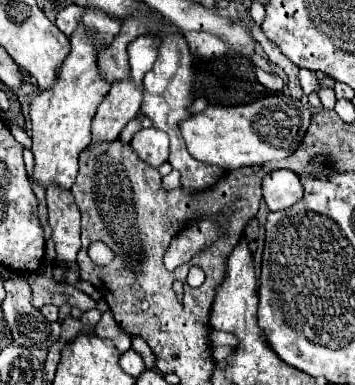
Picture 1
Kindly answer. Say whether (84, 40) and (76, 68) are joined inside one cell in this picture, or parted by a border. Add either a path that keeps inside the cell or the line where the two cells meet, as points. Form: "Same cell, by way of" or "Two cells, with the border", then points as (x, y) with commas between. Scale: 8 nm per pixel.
Same cell, by way of (87, 60)

